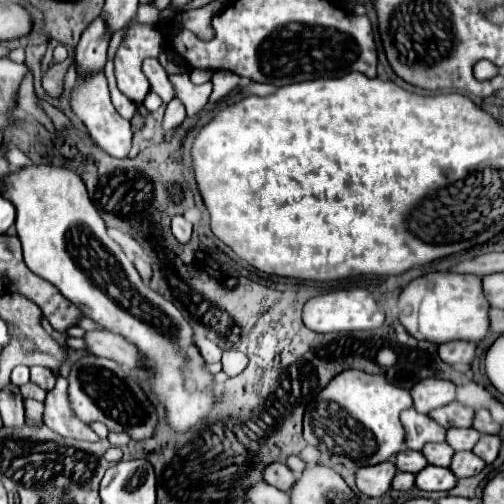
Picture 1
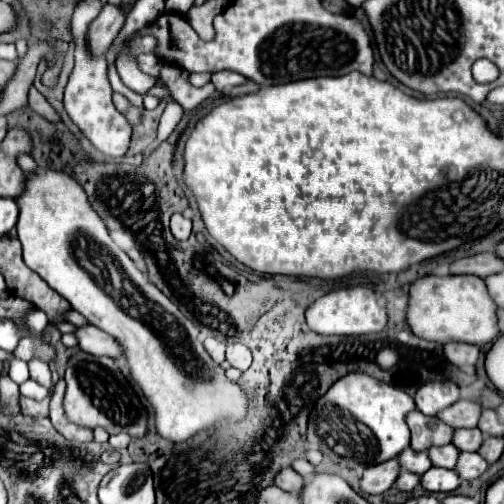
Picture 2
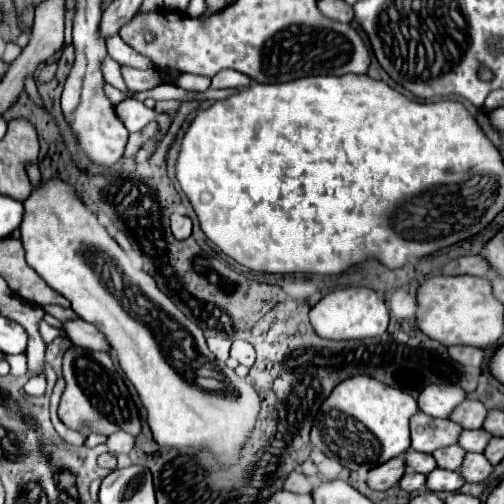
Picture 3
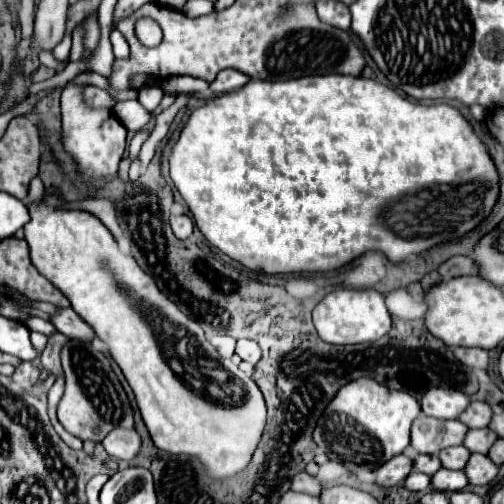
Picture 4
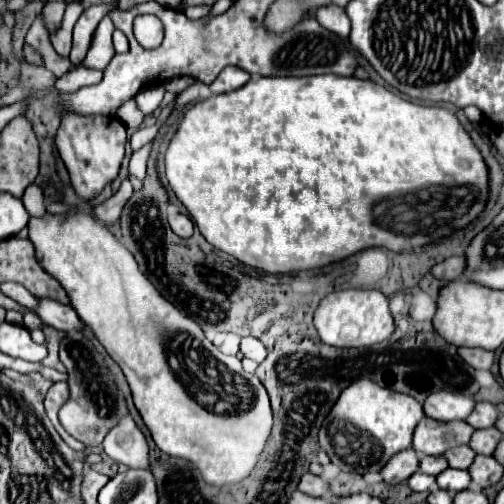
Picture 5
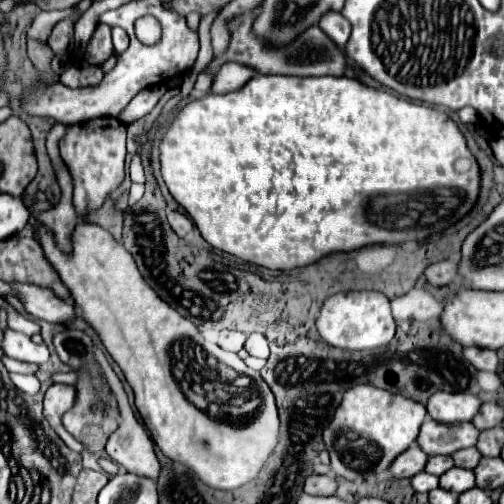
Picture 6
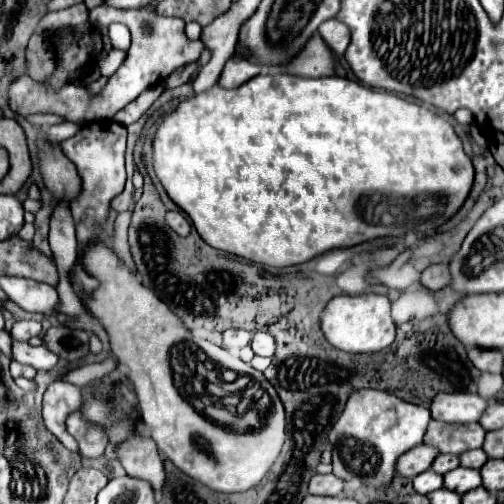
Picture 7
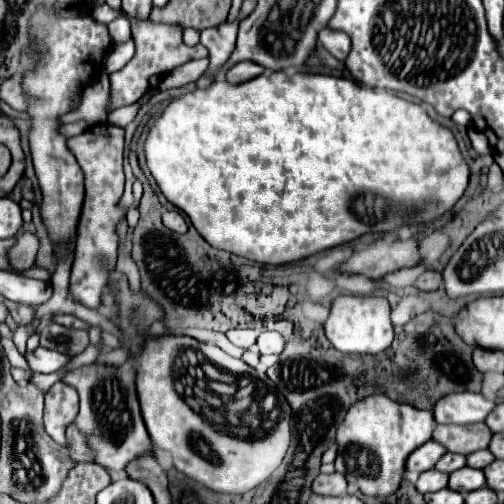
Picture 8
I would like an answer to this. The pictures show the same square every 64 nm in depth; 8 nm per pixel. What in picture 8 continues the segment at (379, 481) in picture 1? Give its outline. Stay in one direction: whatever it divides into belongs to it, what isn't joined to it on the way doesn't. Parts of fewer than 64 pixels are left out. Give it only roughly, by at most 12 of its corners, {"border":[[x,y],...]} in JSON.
{"border":[[428,440],[408,458],[408,472],[426,472],[446,454]]}

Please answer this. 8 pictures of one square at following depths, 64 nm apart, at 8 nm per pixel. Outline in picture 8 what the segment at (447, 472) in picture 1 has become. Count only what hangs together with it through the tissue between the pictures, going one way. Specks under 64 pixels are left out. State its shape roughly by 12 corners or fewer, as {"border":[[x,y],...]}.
{"border":[[470,466],[450,474],[448,486],[460,494],[486,486],[482,470]]}

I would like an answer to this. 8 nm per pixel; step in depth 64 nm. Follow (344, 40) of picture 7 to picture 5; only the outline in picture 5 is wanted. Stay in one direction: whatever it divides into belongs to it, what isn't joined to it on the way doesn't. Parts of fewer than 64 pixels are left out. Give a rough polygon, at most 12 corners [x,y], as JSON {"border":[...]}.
{"border":[[320,8],[316,20],[340,38],[348,38],[344,8]]}

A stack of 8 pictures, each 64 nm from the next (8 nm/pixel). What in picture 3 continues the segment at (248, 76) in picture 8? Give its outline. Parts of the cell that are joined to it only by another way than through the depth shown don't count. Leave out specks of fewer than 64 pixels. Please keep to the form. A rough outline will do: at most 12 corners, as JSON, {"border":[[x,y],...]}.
{"border":[[221,70],[211,79],[213,89],[244,88],[250,78],[236,70]]}

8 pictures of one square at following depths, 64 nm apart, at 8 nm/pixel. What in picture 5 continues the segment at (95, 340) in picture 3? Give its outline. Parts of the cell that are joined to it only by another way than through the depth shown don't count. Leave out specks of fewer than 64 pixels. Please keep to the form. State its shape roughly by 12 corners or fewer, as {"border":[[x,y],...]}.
{"border":[[38,298],[32,312],[62,332],[82,330],[76,310]]}

